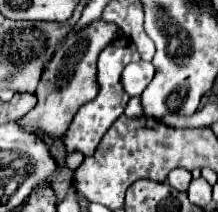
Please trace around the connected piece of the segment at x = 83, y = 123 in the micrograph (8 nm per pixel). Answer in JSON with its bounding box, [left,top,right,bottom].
[64,37,140,157]

